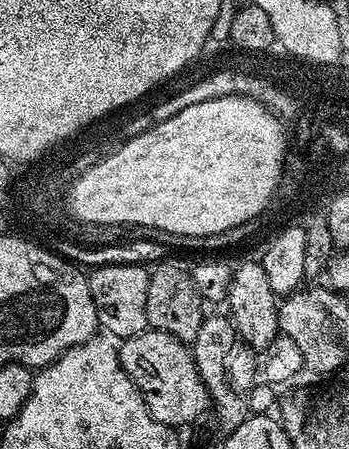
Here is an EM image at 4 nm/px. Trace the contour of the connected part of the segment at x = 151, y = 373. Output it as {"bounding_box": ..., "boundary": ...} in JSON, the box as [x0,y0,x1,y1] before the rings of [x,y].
{"bounding_box":[119,329,210,429],"boundary":[[[147,329],[143,333],[133,335],[129,339],[124,340],[120,344],[119,354],[121,366],[133,378],[133,384],[136,385],[145,402],[149,404],[149,412],[155,422],[161,423],[164,427],[181,429],[186,425],[195,424],[193,422],[205,410],[210,410],[209,389],[206,387],[205,382],[201,380],[201,376],[197,374],[197,365],[193,361],[192,350],[182,343],[180,339],[176,339],[175,336],[169,333]]]}

